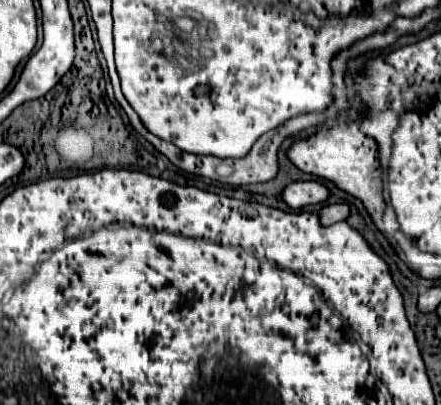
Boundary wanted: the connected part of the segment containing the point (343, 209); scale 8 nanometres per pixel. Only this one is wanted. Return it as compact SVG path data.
M331 204L331 206L323 206L319 210L319 218L323 226L331 226L335 222L341 222L349 216L349 206L347 204Z

